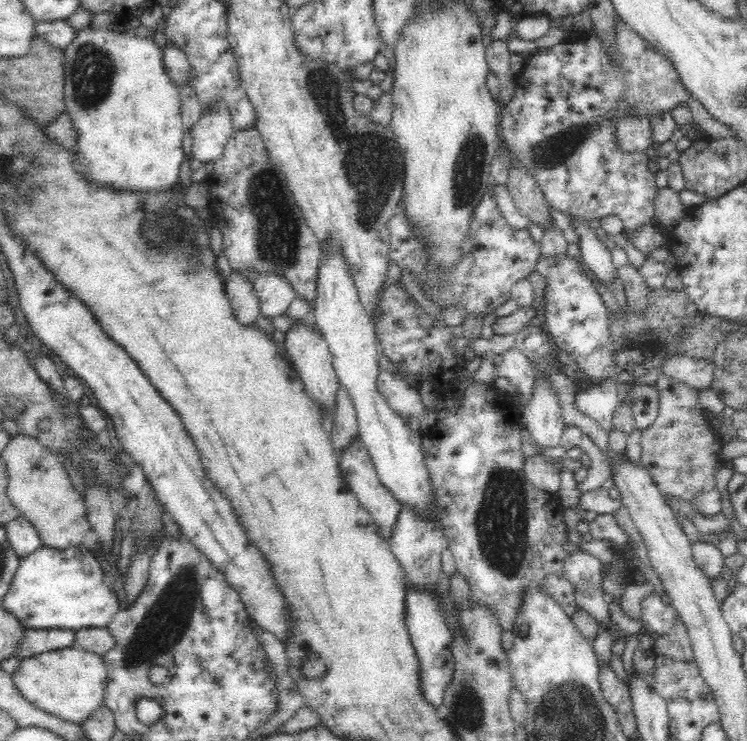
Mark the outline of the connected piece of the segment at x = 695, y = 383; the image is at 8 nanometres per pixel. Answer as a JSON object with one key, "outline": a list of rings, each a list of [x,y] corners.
{"outline":[[[674,355],[661,362],[662,374],[686,383],[692,389],[704,390],[714,379],[714,364],[703,359]]]}

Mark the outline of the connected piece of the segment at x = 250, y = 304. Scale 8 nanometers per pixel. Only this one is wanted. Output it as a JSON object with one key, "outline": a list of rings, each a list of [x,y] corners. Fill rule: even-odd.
{"outline":[[[232,270],[225,280],[225,293],[236,320],[244,326],[255,326],[254,320],[261,312],[253,283],[246,280],[239,272]]]}

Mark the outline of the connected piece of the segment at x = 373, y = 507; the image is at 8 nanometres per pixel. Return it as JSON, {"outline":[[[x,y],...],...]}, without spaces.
{"outline":[[[356,438],[352,444],[348,444],[348,448],[342,450],[342,454],[338,456],[340,470],[343,472],[346,484],[359,503],[369,512],[373,518],[375,525],[378,527],[378,534],[382,535],[387,541],[392,536],[392,526],[398,520],[401,504],[394,498],[394,495],[385,488],[378,478],[374,463],[370,458],[370,453],[366,452],[362,441]]]}

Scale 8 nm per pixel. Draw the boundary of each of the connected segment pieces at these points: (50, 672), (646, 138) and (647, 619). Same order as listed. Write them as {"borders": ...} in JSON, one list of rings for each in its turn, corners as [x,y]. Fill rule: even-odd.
{"borders":[[[[106,627],[82,628],[75,632],[75,646],[23,658],[11,678],[26,701],[48,714],[80,725],[103,704],[108,683],[101,656],[115,645],[115,638]]],[[[633,115],[617,123],[617,142],[623,152],[646,151],[653,143],[650,120],[646,116]]],[[[657,593],[650,594],[642,600],[641,611],[642,623],[650,633],[657,634],[658,638],[670,632],[678,615],[671,605],[662,602],[661,596]]]]}

